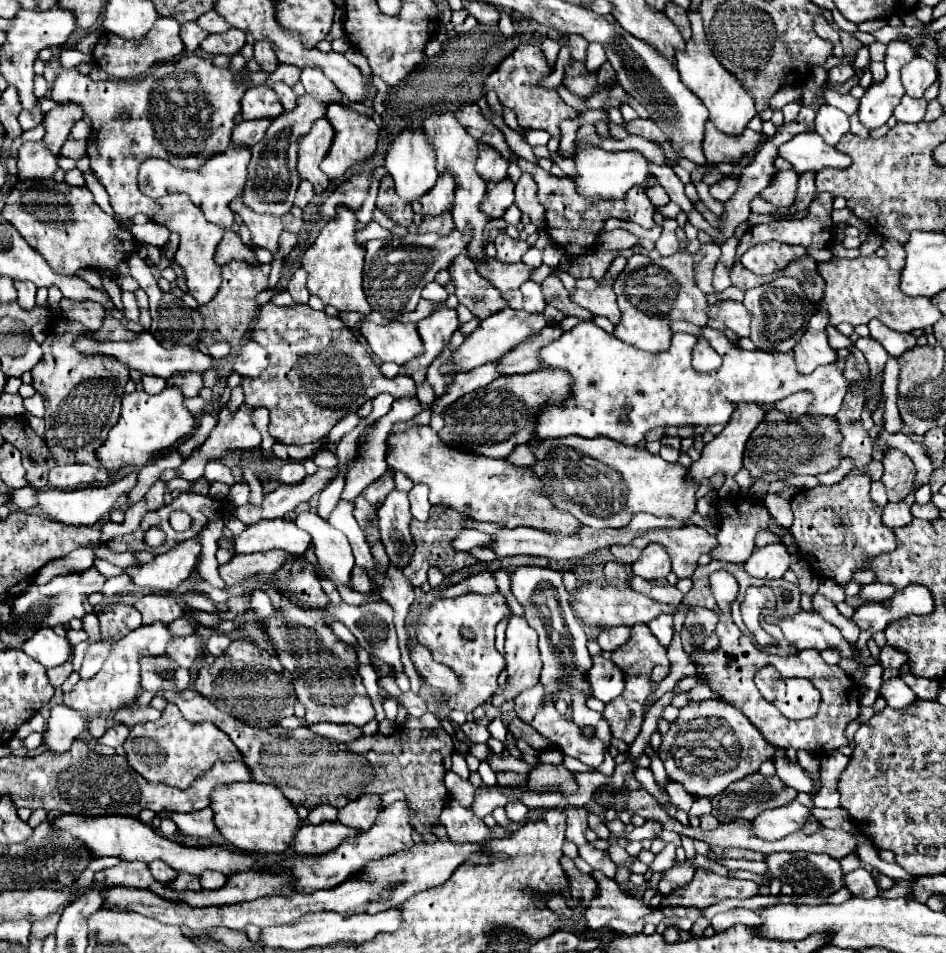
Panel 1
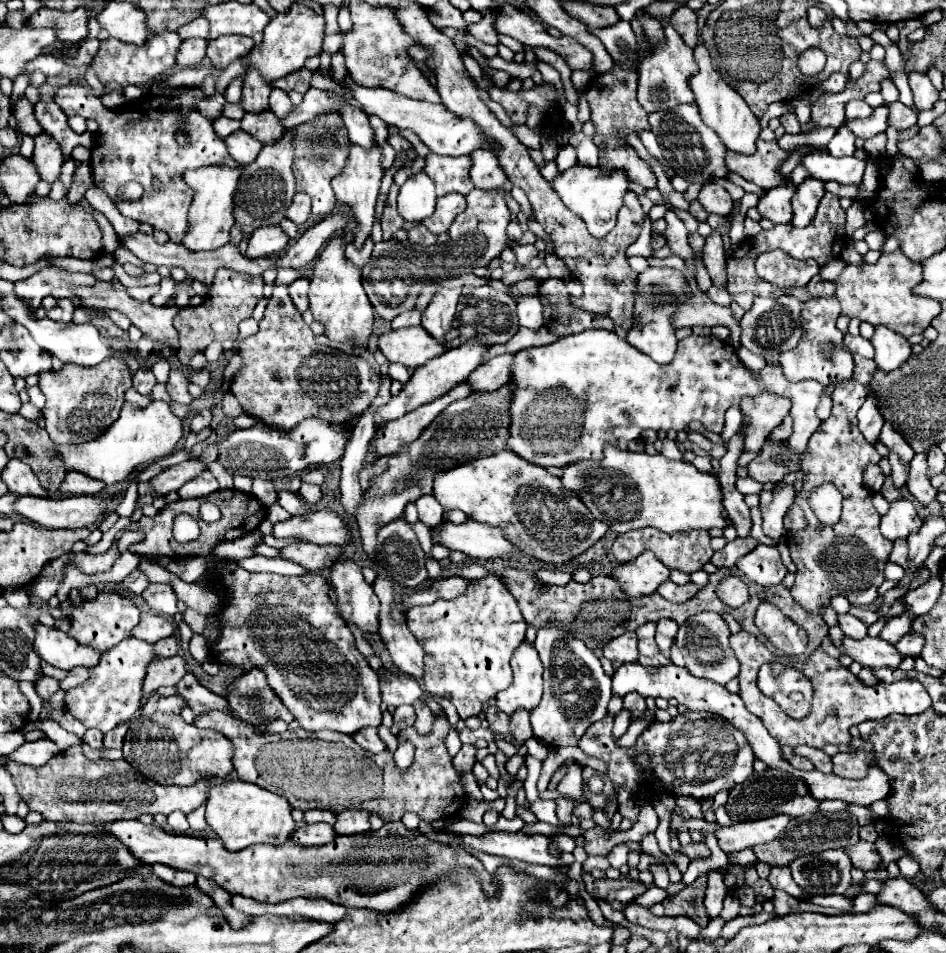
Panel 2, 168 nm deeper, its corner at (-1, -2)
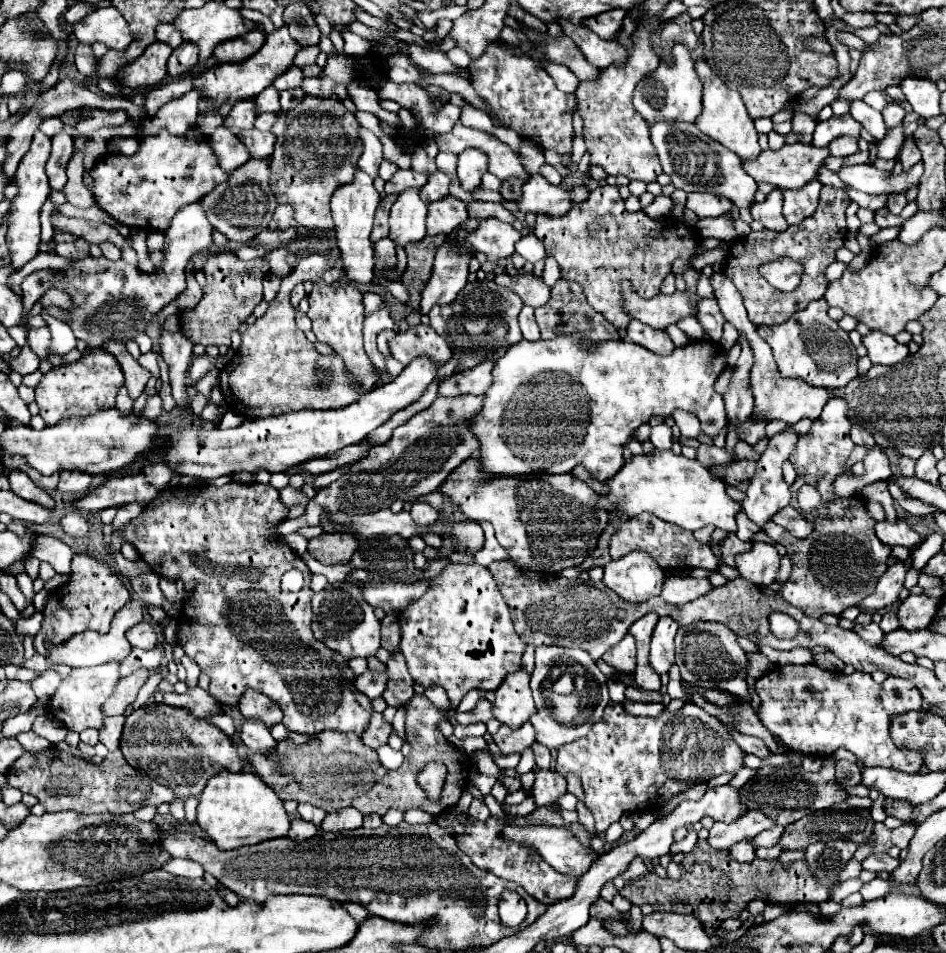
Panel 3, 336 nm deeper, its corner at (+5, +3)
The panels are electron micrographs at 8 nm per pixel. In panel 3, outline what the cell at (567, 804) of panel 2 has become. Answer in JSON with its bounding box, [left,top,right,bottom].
[532,769,566,805]

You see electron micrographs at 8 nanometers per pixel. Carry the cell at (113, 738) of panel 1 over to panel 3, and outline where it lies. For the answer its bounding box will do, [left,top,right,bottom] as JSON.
[100,715,124,751]

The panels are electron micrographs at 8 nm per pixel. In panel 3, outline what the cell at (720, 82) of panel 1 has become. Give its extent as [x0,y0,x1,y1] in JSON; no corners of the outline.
[696,59,760,159]

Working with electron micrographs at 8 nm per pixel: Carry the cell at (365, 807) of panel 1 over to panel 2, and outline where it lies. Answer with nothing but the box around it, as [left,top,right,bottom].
[334,810,370,834]

